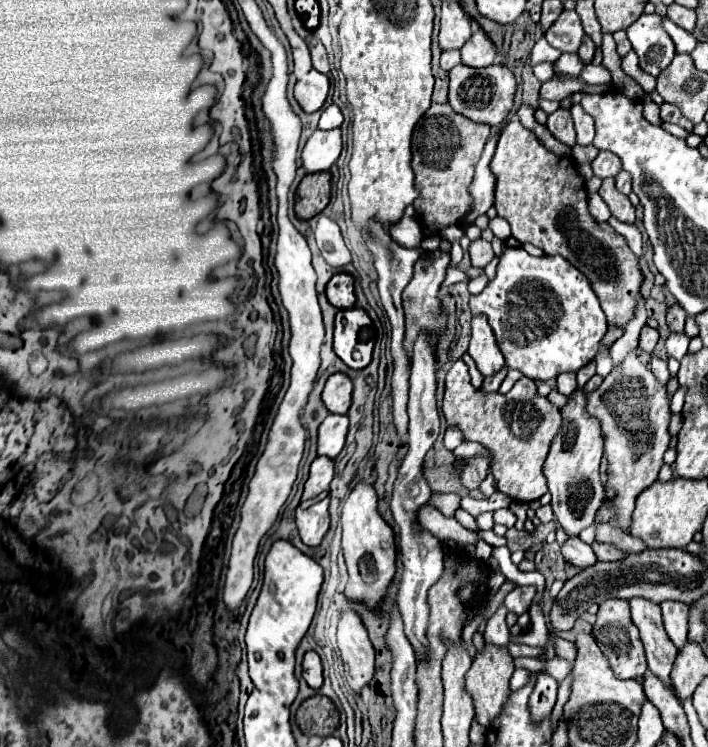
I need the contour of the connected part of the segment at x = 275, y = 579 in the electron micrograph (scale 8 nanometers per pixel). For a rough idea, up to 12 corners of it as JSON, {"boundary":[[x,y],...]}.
{"boundary":[[286,540],[266,556],[246,646],[266,692],[266,638],[304,638],[322,566]]}

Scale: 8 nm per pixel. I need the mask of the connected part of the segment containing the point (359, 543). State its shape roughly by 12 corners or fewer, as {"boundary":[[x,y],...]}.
{"boundary":[[370,482],[342,502],[346,596],[370,608],[394,576],[392,528]]}

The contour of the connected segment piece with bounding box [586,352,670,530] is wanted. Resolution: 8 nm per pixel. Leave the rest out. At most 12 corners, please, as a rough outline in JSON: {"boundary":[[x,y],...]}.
{"boundary":[[630,352],[592,394],[616,494],[628,530],[634,500],[670,444],[666,388]]}

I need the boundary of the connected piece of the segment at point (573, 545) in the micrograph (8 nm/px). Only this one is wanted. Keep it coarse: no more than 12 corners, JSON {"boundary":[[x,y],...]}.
{"boundary":[[580,538],[566,540],[562,554],[580,570],[598,562]]}

